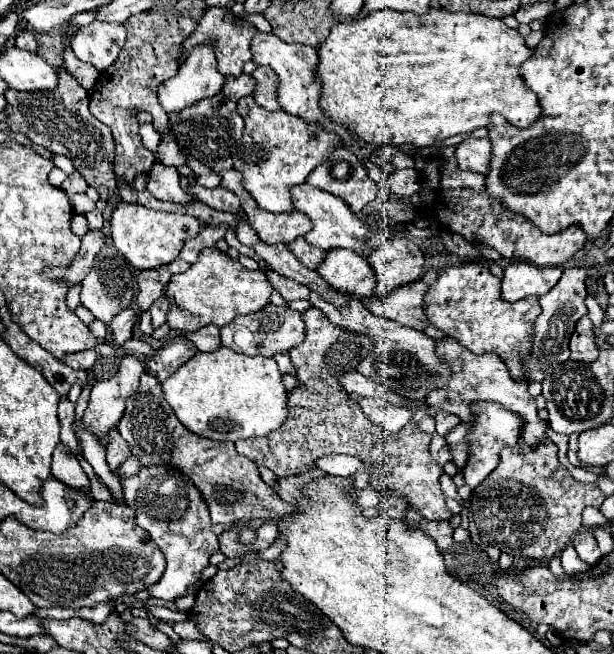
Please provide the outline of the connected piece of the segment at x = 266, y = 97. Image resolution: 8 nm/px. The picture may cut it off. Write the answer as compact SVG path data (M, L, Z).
M258 66L250 76L256 80L256 88L252 92L256 102L266 110L278 110L280 106L276 102L276 76L272 70L268 66Z

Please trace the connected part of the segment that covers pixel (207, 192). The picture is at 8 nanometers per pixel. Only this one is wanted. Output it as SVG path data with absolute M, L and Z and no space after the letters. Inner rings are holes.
M198 182L190 184L188 188L190 188L190 192L196 196L196 200L204 202L206 206L210 206L210 208L214 208L214 210L224 210L224 212L232 212L232 214L242 212L236 194L232 194L228 188L222 188L222 186L204 188L204 186L200 186Z

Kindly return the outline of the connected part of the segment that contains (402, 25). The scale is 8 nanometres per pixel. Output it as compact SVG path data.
M430 8L426 14L378 10L378 12L368 14L362 20L334 26L330 30L330 36L320 44L318 66L316 66L316 76L320 78L320 84L322 84L320 106L324 112L328 112L328 118L332 118L334 122L344 122L344 126L348 126L356 136L360 136L362 140L366 140L370 144L378 144L378 146L402 146L402 144L414 144L420 148L432 146L434 142L442 142L450 136L466 134L480 126L486 126L494 112L508 118L508 122L512 122L514 126L524 128L524 126L530 126L532 122L536 122L536 118L540 114L540 104L536 102L536 94L530 94L530 90L524 86L524 82L520 82L520 74L516 74L516 66L520 66L520 62L524 62L528 58L528 54L532 54L532 50L524 46L524 38L520 36L520 32L508 28L504 24L504 20L500 20L500 18L488 18L488 16L474 14L474 12L456 12L454 14L454 12L448 12L442 8L438 8L438 10Z

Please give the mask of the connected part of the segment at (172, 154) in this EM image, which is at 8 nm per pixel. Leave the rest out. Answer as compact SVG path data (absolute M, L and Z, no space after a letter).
M168 128L162 134L162 140L164 142L158 146L158 156L160 156L162 164L164 166L182 166L186 160L186 154L184 154L184 150L180 150L180 146L176 146L176 140L172 138L172 134L168 134Z

